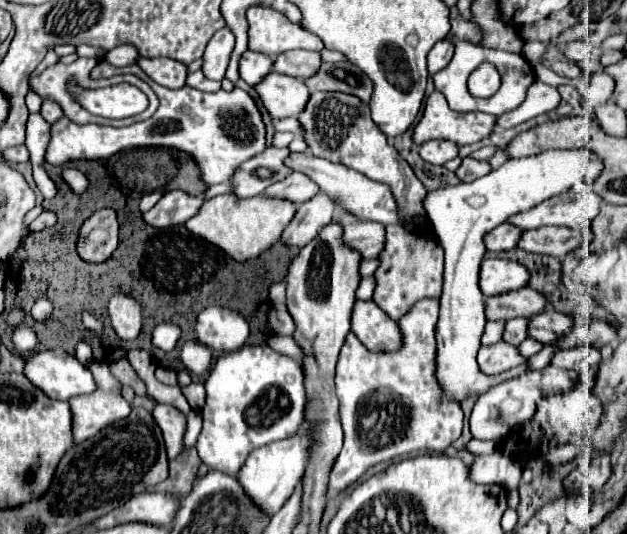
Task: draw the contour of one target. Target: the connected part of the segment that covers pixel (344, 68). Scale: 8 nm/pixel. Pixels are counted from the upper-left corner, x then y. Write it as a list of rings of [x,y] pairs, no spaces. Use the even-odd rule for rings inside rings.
[[[338,62],[338,64],[324,64],[316,76],[306,80],[310,92],[326,90],[326,92],[346,92],[358,96],[362,102],[370,102],[374,84],[372,80],[352,62]]]

